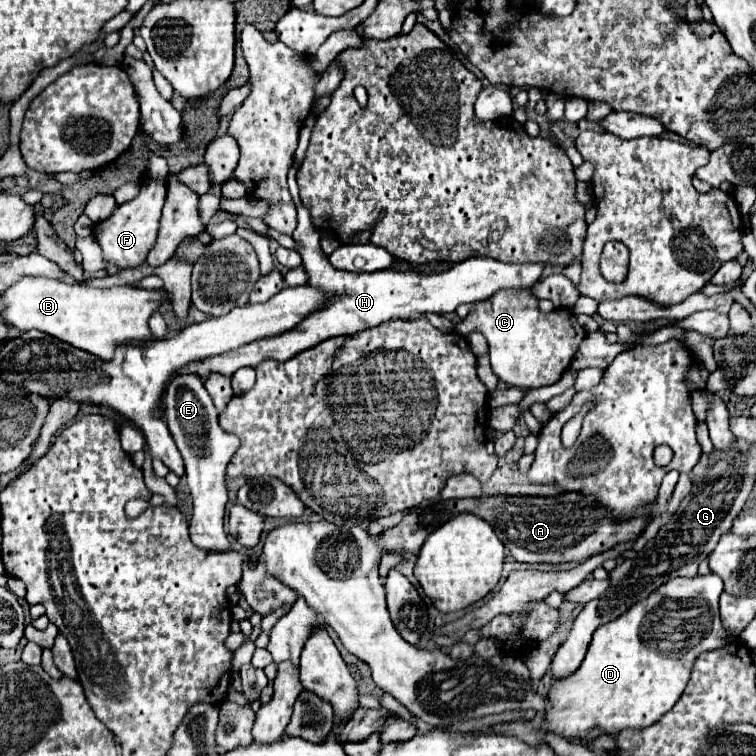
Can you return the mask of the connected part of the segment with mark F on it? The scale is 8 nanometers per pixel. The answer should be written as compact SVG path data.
M150 179L142 185L140 195L136 199L132 199L124 205L118 205L114 215L110 215L106 221L102 221L94 227L94 237L100 243L100 247L104 251L104 257L108 261L116 263L120 269L132 269L132 267L138 267L146 261L148 251L156 243L164 197L166 197L164 183L156 181L156 179Z

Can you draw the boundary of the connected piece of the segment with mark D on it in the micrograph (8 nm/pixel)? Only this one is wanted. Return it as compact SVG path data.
M714 573L696 575L692 579L668 579L622 617L598 627L580 669L576 669L570 679L556 679L556 683L550 683L550 707L544 713L542 727L534 727L524 719L514 719L494 725L492 733L516 735L524 739L524 743L538 747L546 743L544 733L556 733L564 739L578 737L590 743L602 733L616 735L624 729L644 729L656 723L680 699L698 655L732 643L718 613L718 597L722 591L722 579Z

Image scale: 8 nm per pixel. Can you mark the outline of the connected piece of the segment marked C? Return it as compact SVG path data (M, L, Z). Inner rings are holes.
M504 289L486 301L474 303L476 309L454 327L460 335L480 331L488 339L492 369L508 385L536 389L558 383L578 351L580 337L586 337L584 327L580 331L580 323L572 311L556 309L542 313L536 303L538 299L528 289Z

